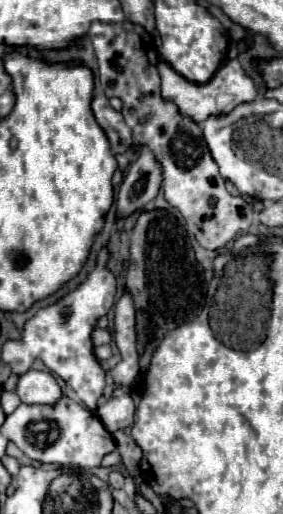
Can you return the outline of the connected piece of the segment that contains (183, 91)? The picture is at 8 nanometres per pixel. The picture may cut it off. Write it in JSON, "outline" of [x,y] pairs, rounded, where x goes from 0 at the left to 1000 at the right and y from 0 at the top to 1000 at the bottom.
{"outline":[[[816,115],[795,126],[781,126],[774,138],[753,146],[753,154],[731,161],[661,158],[583,119],[569,119],[555,130],[562,130],[562,146],[569,146],[569,185],[583,193],[618,196],[625,208],[654,224],[675,224],[696,239],[731,232],[731,224],[795,224],[823,208],[837,208],[845,200],[873,200],[873,196],[894,196],[908,189],[901,158],[866,142],[866,134],[852,130],[852,123],[837,115]]]}

